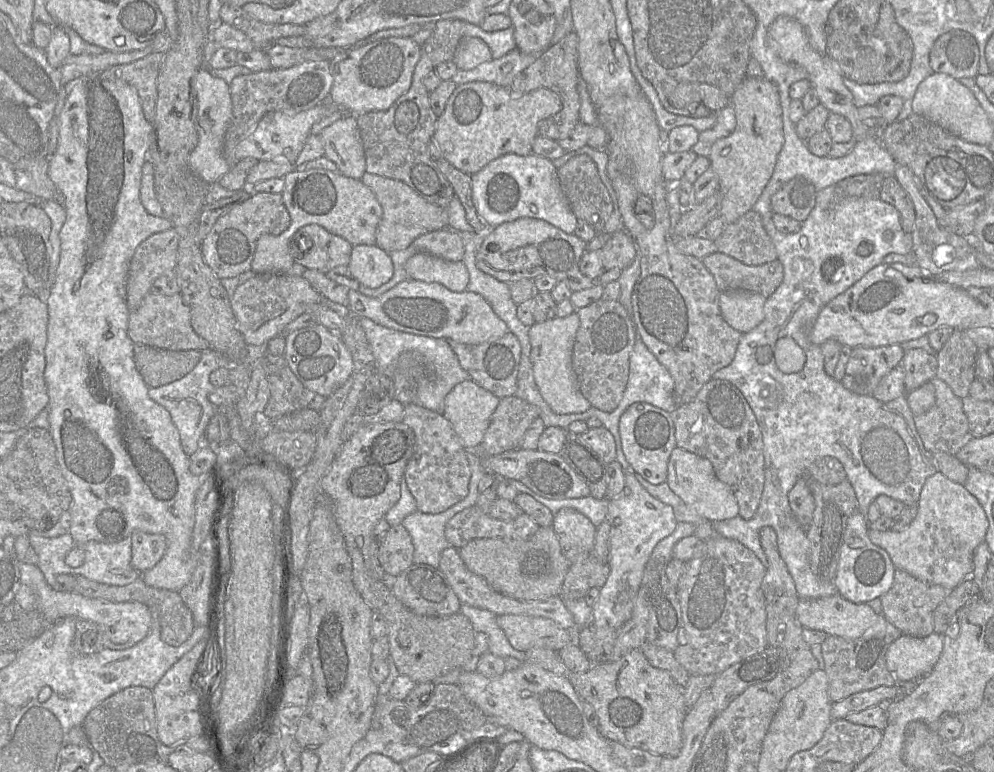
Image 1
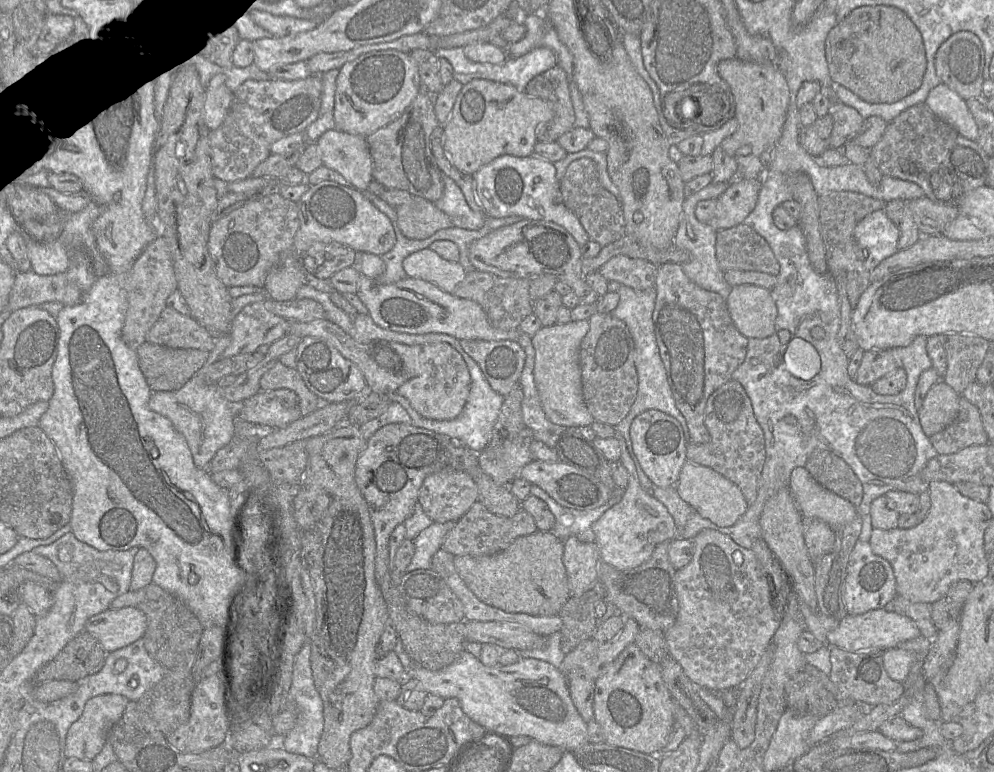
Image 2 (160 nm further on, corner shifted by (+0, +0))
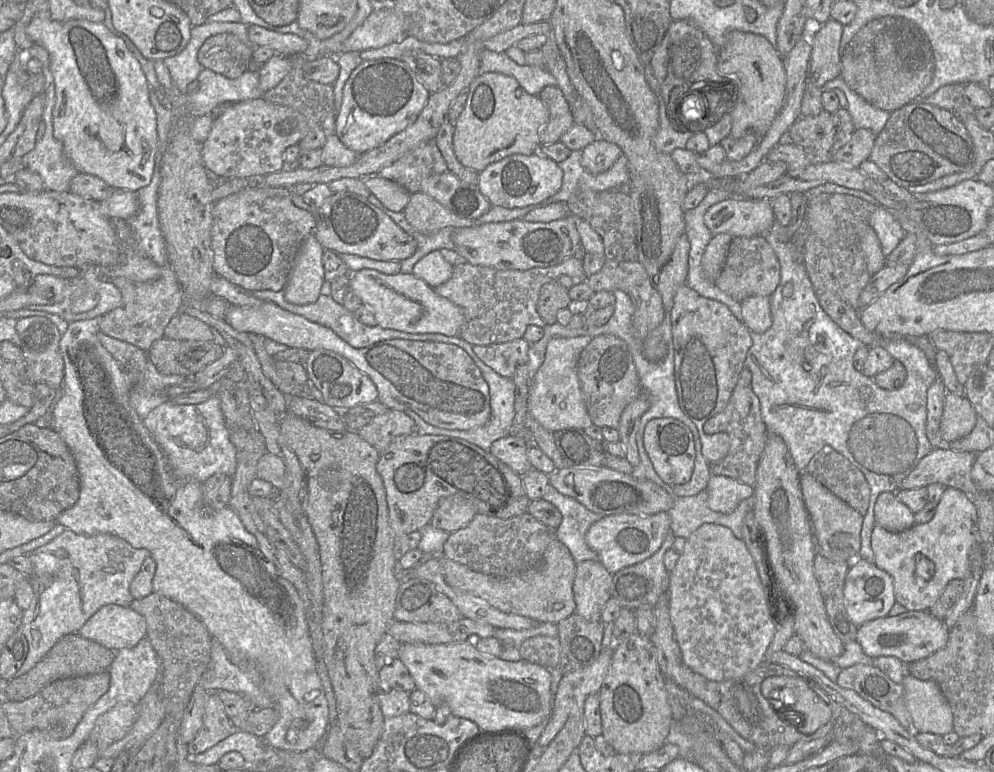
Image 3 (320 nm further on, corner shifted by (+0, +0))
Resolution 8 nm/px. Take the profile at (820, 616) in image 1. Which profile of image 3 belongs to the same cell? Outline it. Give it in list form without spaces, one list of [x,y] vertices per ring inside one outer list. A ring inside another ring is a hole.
[[[906,611],[896,616],[885,616],[870,620],[857,628],[856,640],[865,654],[876,659],[879,656],[895,656],[905,663],[922,660],[943,648],[949,638],[950,629],[943,620],[928,611]]]

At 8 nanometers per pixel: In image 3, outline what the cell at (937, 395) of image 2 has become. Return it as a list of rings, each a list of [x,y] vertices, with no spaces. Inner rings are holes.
[[[946,392],[940,432],[945,444],[967,436],[975,427],[977,414],[966,397]]]

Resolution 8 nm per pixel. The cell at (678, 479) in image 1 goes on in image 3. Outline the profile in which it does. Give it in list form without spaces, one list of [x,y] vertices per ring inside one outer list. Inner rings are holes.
[[[711,475],[705,491],[708,507],[722,514],[729,514],[738,504],[754,494],[751,486],[722,475]]]

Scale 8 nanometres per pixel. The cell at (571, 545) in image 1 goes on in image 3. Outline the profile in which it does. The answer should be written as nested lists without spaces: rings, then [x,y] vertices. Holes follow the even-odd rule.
[[[599,560],[576,563],[573,583],[575,613],[588,621],[601,621],[601,612],[611,598],[610,574]]]

